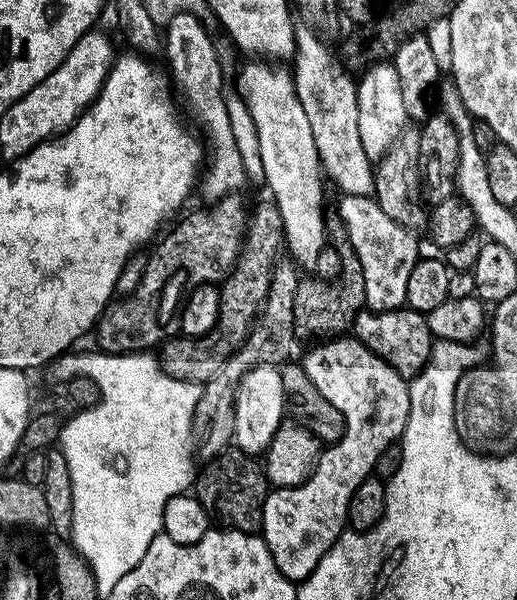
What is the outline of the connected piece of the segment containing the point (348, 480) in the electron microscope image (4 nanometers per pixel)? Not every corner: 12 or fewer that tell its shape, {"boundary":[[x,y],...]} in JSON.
{"boundary":[[343,334],[301,357],[343,436],[268,491],[262,538],[306,580],[402,437],[409,384]]}

